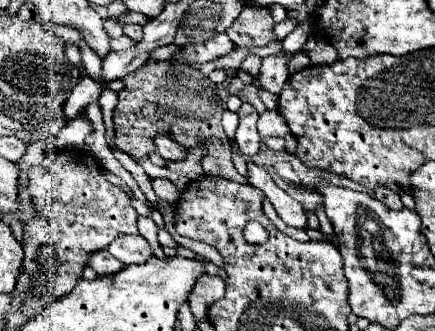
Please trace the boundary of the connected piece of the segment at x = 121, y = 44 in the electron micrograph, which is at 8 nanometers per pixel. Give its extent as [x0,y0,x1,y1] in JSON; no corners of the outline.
[110,35,138,51]

